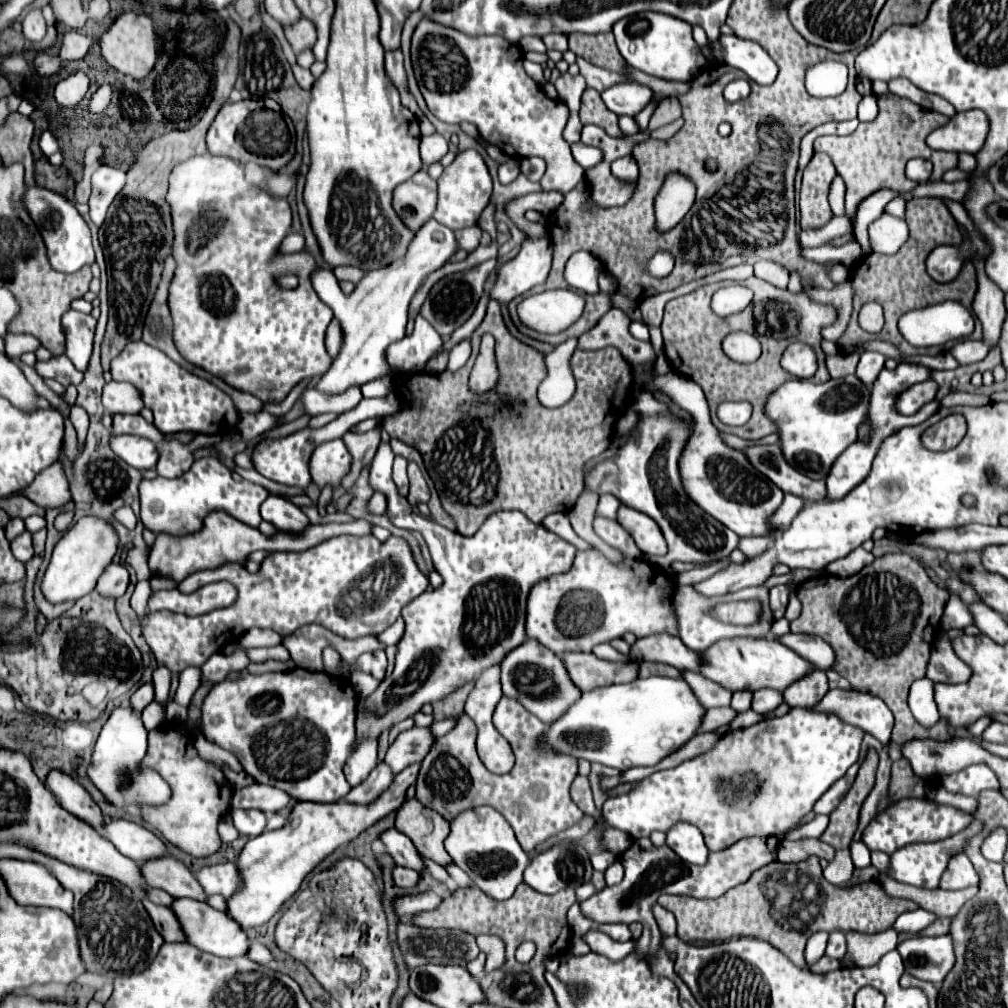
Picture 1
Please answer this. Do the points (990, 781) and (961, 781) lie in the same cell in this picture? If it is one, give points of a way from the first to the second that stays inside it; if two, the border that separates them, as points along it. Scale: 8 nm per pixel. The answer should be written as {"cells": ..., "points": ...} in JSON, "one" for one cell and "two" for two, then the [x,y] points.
{"cells":"one","points":[[975,779]]}

